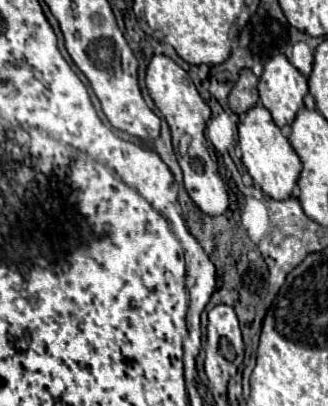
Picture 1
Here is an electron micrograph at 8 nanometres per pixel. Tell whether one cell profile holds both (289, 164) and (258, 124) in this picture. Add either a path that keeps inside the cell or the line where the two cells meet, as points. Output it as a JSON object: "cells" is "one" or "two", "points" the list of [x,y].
{"cells":"one","points":[[269,146]]}

